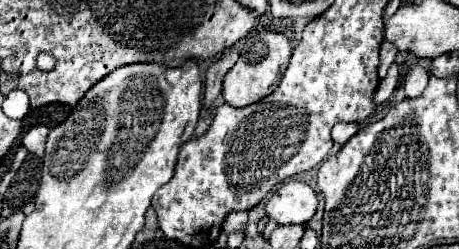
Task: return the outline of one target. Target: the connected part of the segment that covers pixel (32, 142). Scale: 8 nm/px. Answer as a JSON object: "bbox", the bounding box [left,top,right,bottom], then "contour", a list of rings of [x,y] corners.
{"bbox":[21,125,49,157],"contour":[[[35,125],[35,127],[31,127],[31,129],[23,135],[21,143],[25,145],[27,151],[35,153],[37,157],[43,157],[45,141],[47,141],[47,133],[49,133],[49,127],[45,127],[45,125]]]}

